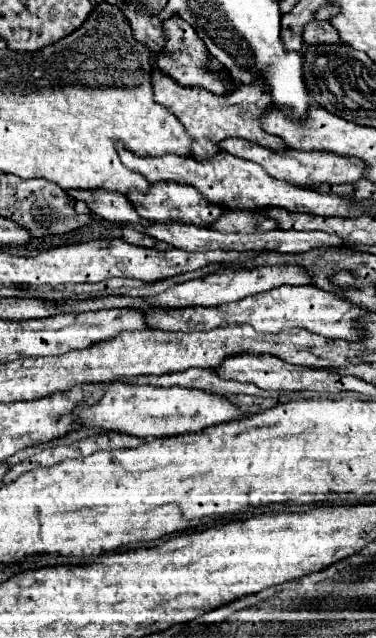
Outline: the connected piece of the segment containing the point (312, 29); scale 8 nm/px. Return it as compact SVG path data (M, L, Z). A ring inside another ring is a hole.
M312 20L310 24L306 24L304 40L308 44L344 44L338 32L334 32L334 26L322 20Z

